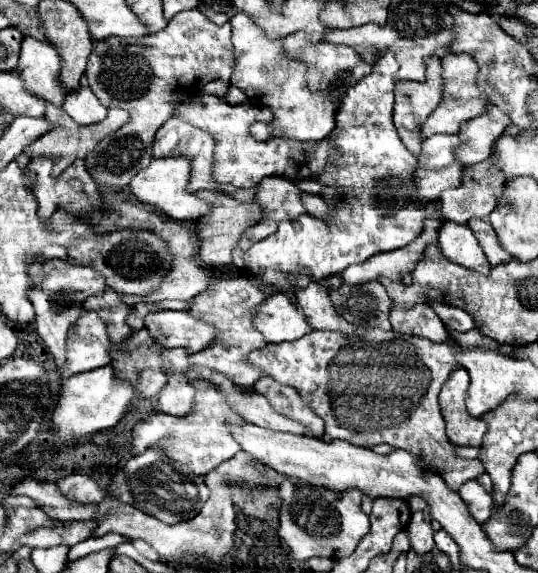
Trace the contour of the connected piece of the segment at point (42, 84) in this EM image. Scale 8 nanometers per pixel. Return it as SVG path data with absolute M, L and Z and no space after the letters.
M24 37L16 69L24 79L24 87L28 87L32 95L40 95L46 103L62 107L66 93L58 81L60 57L48 41Z

